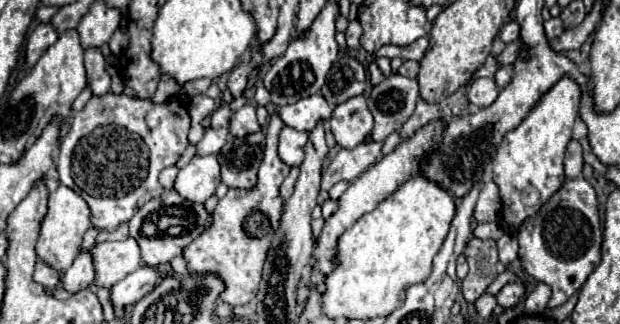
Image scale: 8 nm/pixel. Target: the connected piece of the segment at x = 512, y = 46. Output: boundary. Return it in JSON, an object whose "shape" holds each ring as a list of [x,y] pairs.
{"shape":[[[520,40],[506,44],[504,52],[498,56],[498,62],[500,62],[502,66],[504,66],[504,64],[514,64],[514,62],[516,62],[516,56],[518,56],[518,50],[520,50],[520,46],[522,46],[522,42],[520,42]]]}

